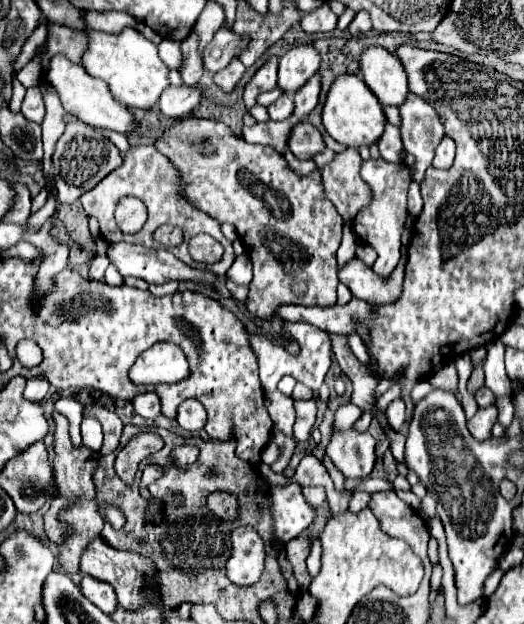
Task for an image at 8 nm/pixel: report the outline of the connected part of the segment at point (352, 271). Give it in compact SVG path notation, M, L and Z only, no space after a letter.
M356 255L338 271L340 283L344 283L356 299L374 301L378 305L386 305L394 299L398 299L402 291L402 279L404 279L404 266L407 255L401 256L399 264L390 279L382 279L380 275L374 275L368 265L364 265L362 259Z

